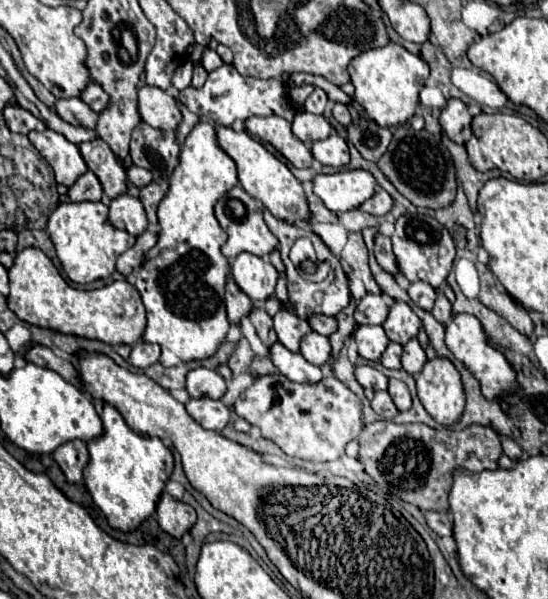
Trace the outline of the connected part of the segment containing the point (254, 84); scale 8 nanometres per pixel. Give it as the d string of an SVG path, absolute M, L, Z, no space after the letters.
M223 65L215 71L209 73L205 85L201 89L187 87L179 93L179 101L199 115L201 121L205 121L216 127L231 127L237 119L245 121L253 115L259 117L269 117L277 115L287 121L293 119L295 111L289 111L289 99L287 99L287 89L281 83L281 79L255 79L255 77L243 77L233 65Z

